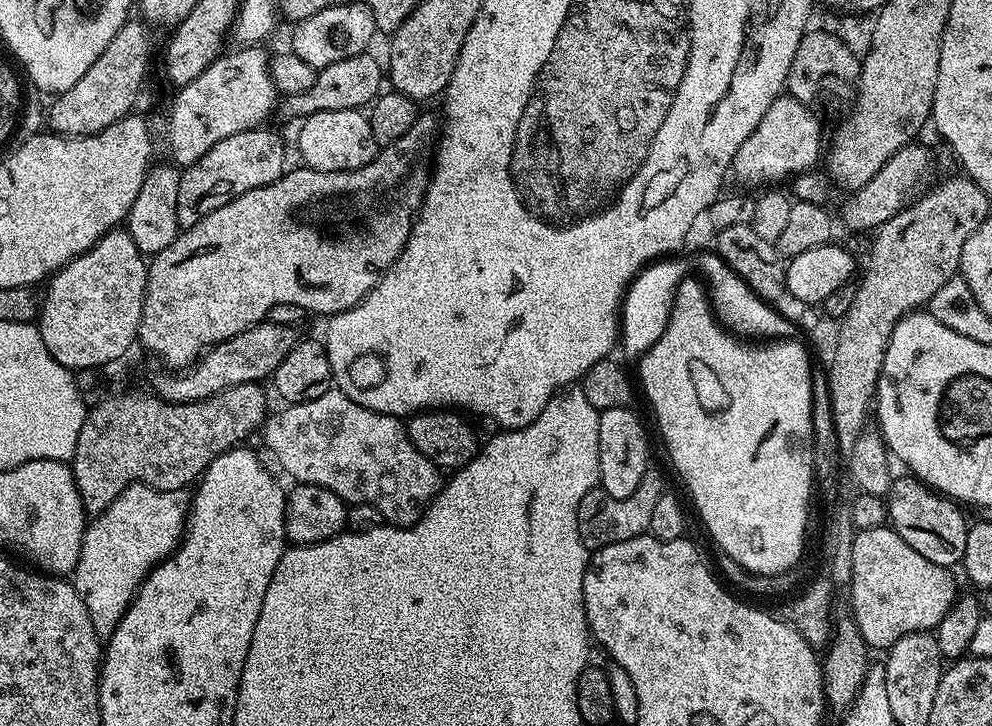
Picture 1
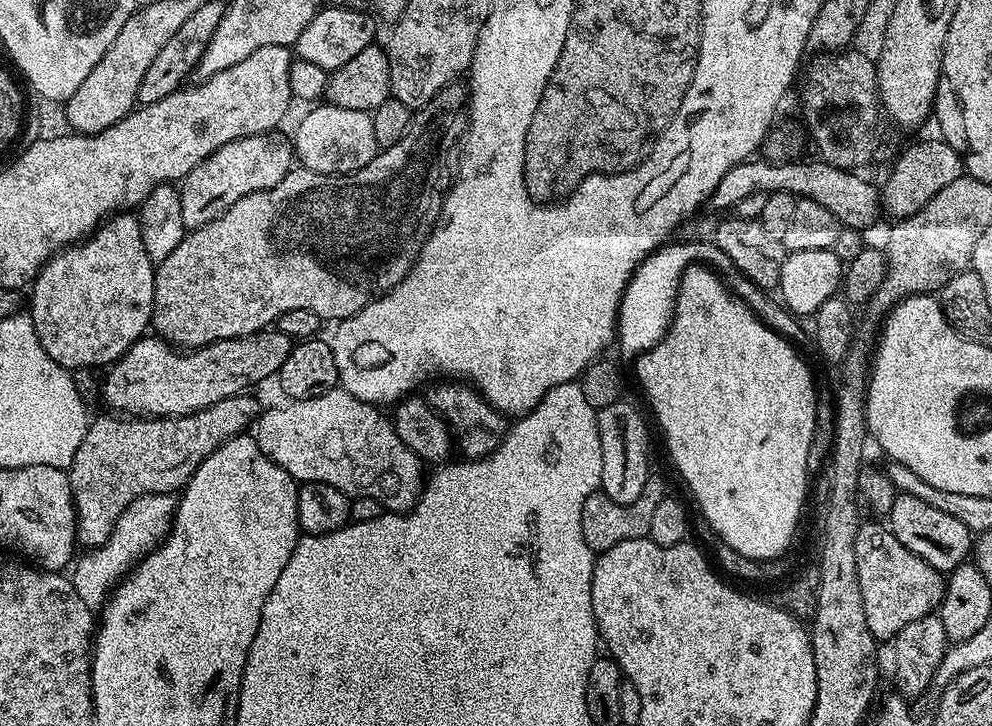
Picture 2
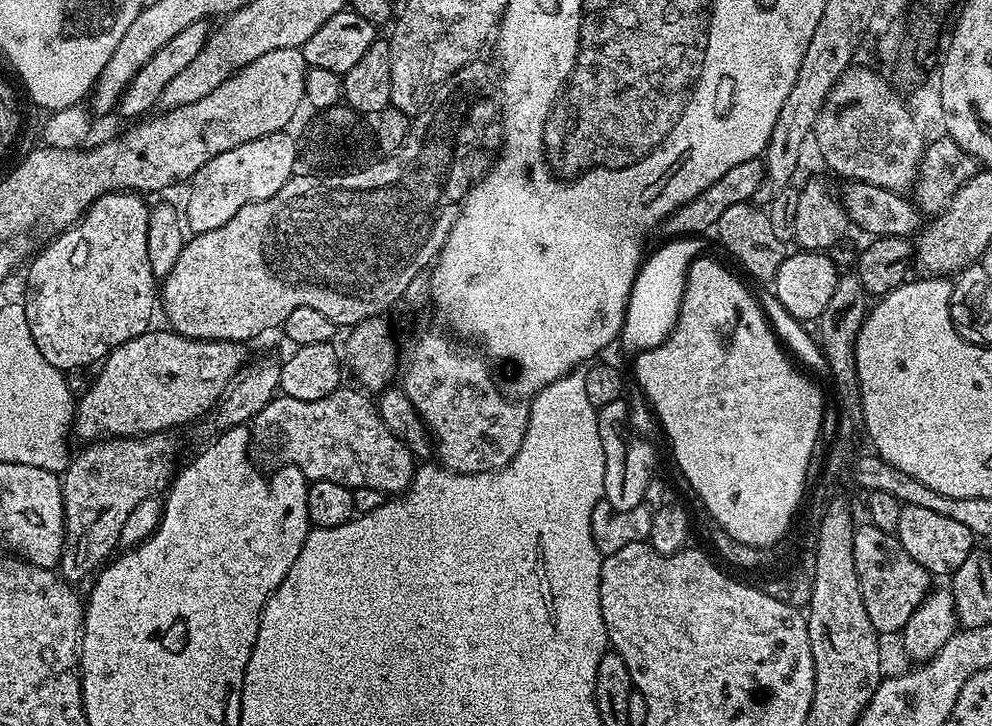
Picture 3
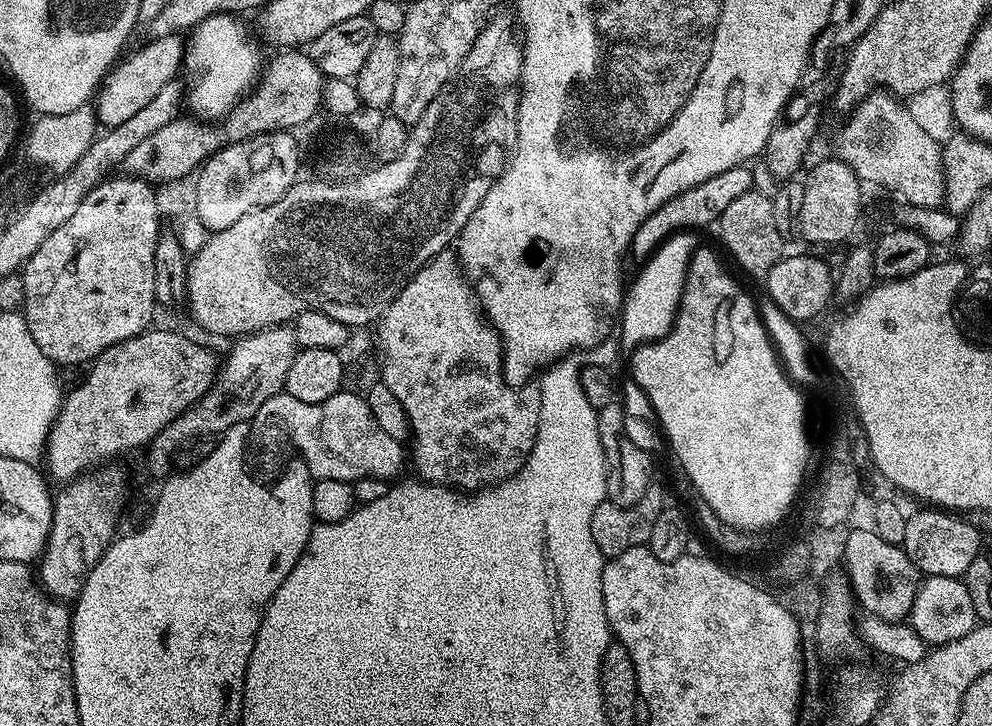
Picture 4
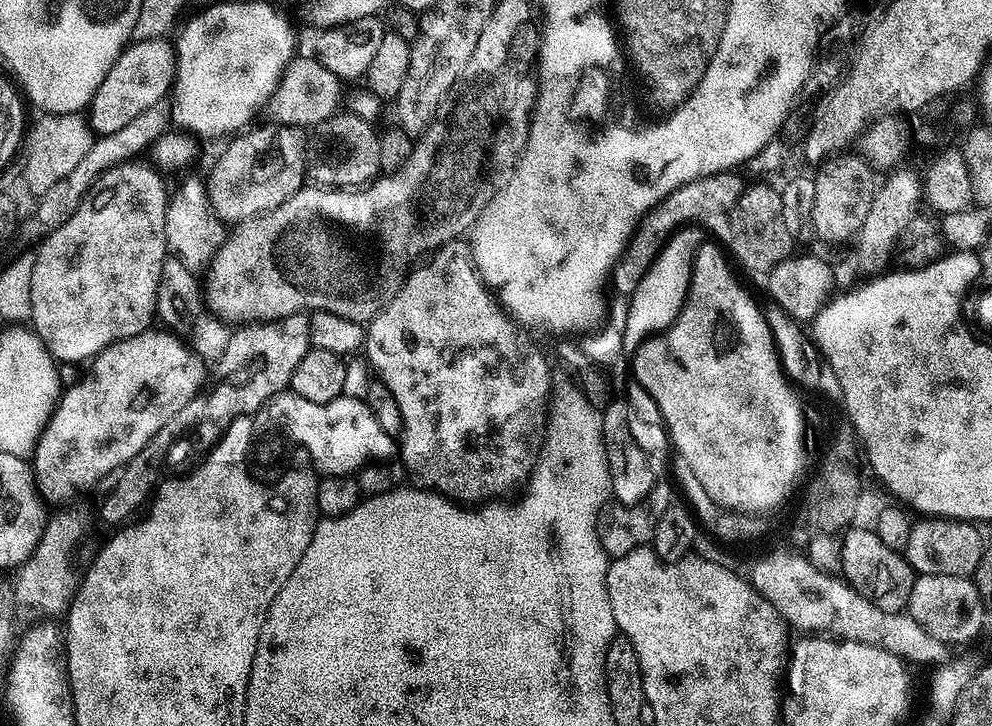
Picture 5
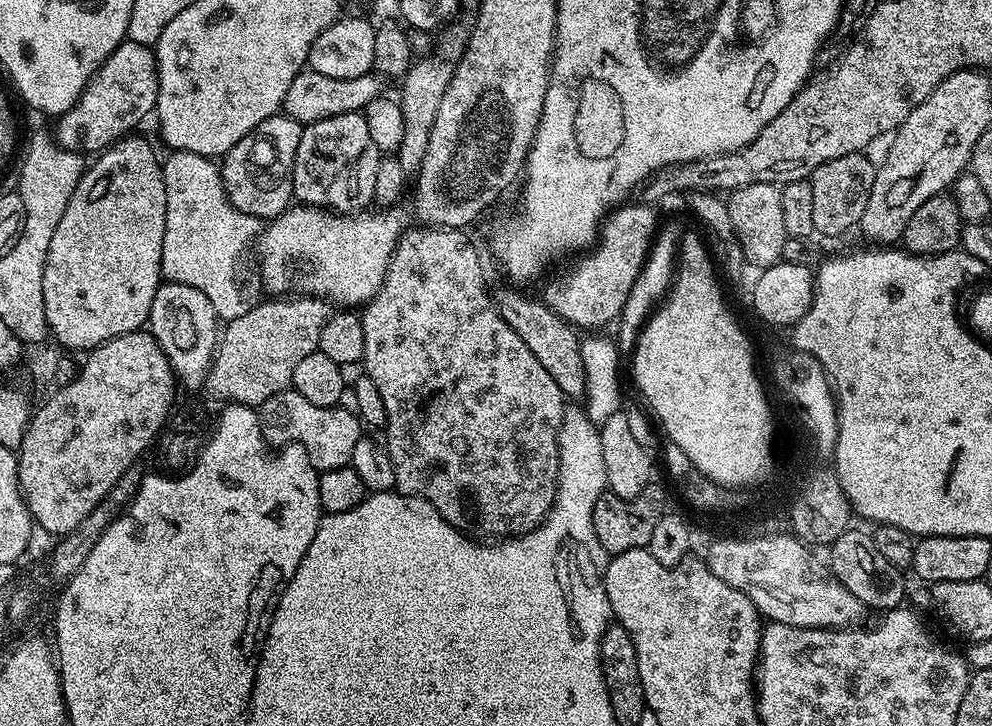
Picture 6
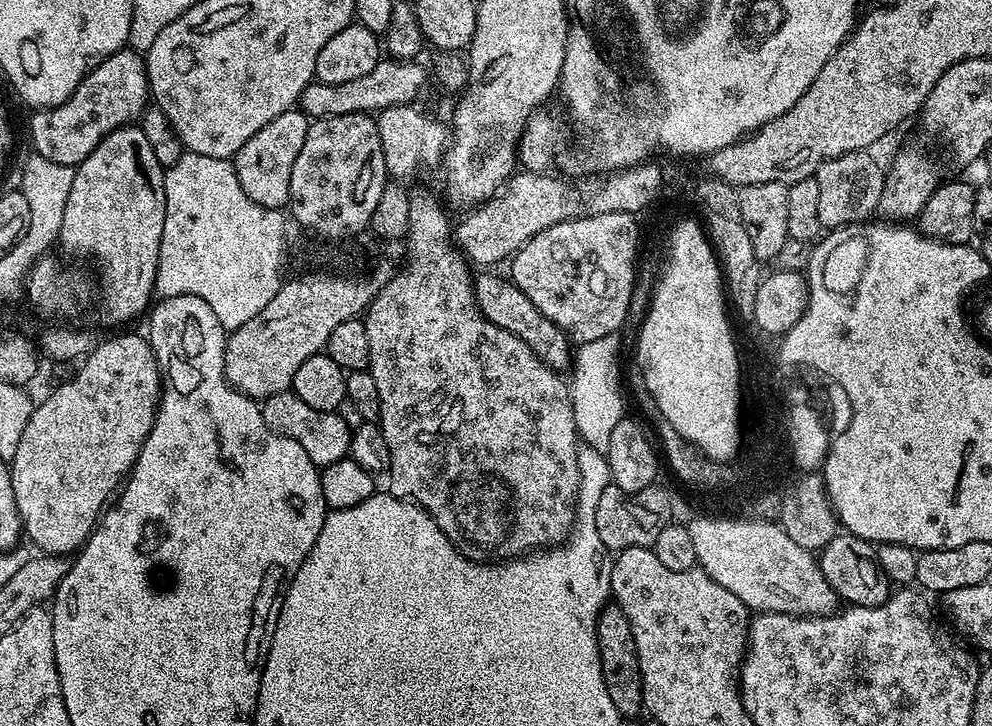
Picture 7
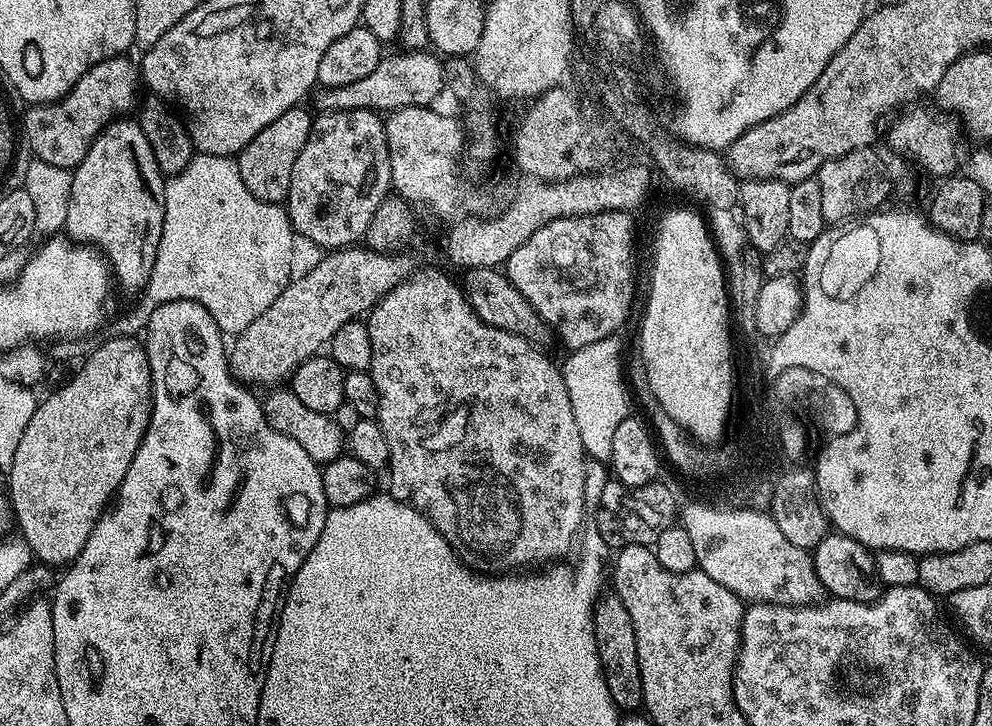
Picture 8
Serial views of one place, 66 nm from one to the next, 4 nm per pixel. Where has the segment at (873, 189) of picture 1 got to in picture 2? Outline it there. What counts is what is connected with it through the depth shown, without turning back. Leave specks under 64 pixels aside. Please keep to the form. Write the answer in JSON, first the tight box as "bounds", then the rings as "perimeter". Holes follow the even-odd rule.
{"bounds":[882,138,965,218],"perimeter":[[[943,138],[936,140],[920,140],[917,144],[912,144],[896,160],[896,165],[892,168],[892,173],[882,184],[882,208],[888,212],[892,218],[903,218],[918,214],[938,190],[945,186],[950,186],[959,176],[965,175],[964,164],[960,160],[958,153],[951,148]]]}

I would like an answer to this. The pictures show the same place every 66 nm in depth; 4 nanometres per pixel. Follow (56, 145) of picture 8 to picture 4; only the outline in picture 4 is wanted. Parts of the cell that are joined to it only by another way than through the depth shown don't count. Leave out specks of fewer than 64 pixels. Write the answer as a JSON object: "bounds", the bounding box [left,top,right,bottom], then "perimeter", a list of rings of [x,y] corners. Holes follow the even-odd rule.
{"bounds":[94,34,185,129],"perimeter":[[[173,34],[156,36],[149,44],[142,45],[137,52],[129,51],[108,73],[98,89],[94,100],[97,121],[105,129],[117,128],[122,126],[122,122],[128,121],[137,110],[143,110],[158,95],[158,90],[166,86],[166,82],[181,75],[184,45],[185,41],[179,35]]]}

